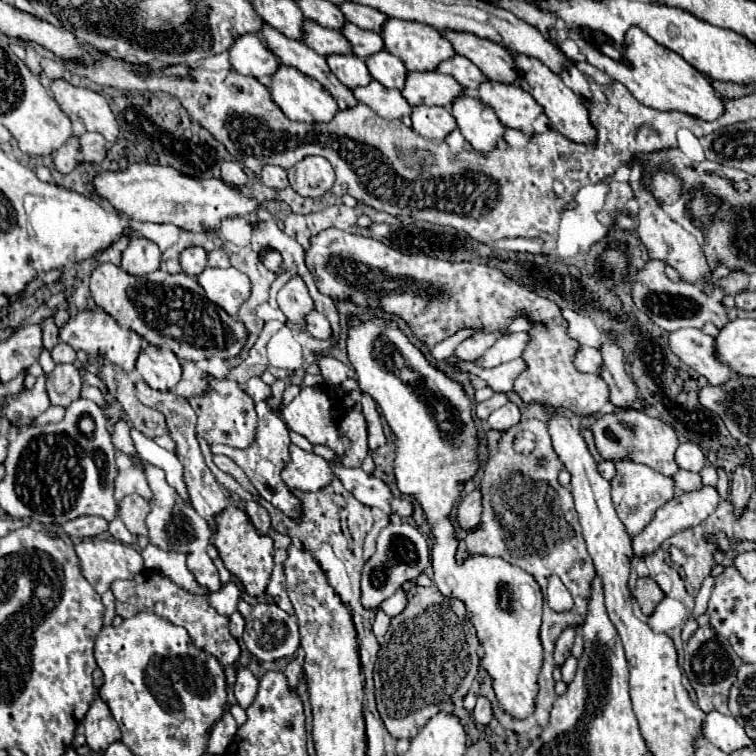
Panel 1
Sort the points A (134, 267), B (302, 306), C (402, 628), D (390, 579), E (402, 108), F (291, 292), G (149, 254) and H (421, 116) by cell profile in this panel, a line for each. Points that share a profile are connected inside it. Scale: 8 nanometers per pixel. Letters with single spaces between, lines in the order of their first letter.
A G
B F
C
D
E
H

